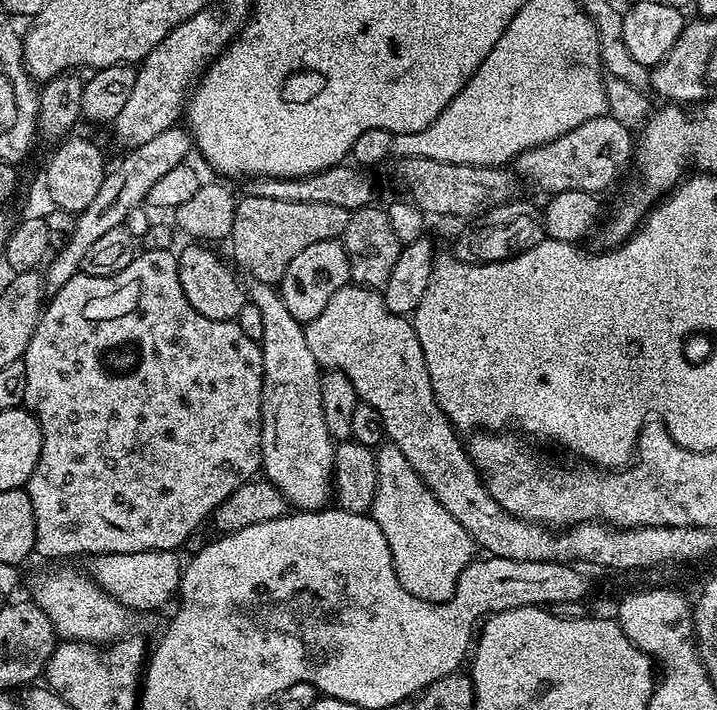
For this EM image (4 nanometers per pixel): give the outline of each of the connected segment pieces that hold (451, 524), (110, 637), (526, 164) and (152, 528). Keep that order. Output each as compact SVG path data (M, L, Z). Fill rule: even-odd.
M385 442L375 449L376 465L378 466L378 486L374 494L374 502L370 509L370 515L375 520L377 526L386 534L386 542L392 551L392 561L394 570L398 574L398 582L414 598L428 600L431 604L442 604L451 598L456 589L458 578L462 570L474 558L474 545L470 534L438 502L438 498L418 478L414 466L406 462L406 454L398 450L391 442Z
M60 570L38 574L33 578L30 590L33 603L46 614L61 639L110 644L130 634L128 632L135 619L132 610L106 594L87 573Z
M609 114L590 118L580 126L574 126L566 134L554 138L549 144L537 148L527 148L514 160L515 175L541 188L547 194L582 190L600 194L616 180L616 168L629 167L630 157L634 152L634 136L626 126L616 121Z
M154 250L153 252L141 251L132 259L130 266L113 276L86 276L79 275L70 278L62 290L58 290L47 301L46 307L41 311L40 321L30 338L30 346L26 346L24 351L24 365L26 366L26 398L24 407L33 412L42 430L42 454L38 454L38 466L34 466L34 474L30 474L26 485L26 491L30 494L30 506L34 506L34 526L36 527L36 550L35 555L49 556L52 560L64 560L67 556L88 556L95 558L106 554L138 554L139 552L171 552L179 549L179 544L184 544L188 540L188 535L199 526L203 520L207 521L216 507L234 490L238 490L243 484L247 484L261 471L260 463L260 439L262 438L262 354L257 341L246 338L242 334L240 325L235 320L215 320L206 318L206 314L198 314L190 302L186 302L186 294L182 294L182 282L178 282L178 266L176 256L168 250Z

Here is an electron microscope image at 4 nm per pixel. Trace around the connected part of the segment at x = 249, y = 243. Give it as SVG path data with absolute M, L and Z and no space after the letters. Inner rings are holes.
M244 196L236 201L230 237L232 256L249 272L252 280L279 285L286 266L290 266L306 246L343 237L349 215L342 206L329 206L326 202L278 202L275 198Z

